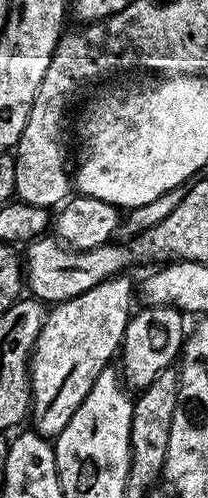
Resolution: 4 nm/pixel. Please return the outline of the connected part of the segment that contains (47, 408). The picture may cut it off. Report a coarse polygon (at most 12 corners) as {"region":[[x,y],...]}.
{"region":[[126,277],[51,306],[30,353],[33,430],[57,437],[119,354]]}

